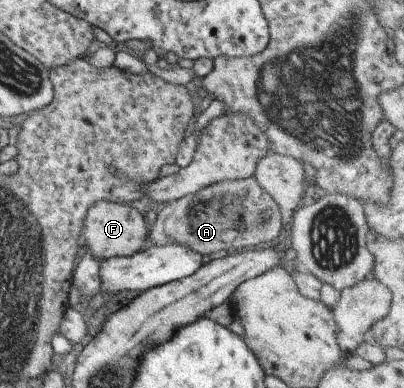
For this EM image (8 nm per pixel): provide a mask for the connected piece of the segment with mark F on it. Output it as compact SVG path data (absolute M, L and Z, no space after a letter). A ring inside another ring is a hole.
M99 201L88 208L80 231L80 236L86 240L86 252L91 253L99 262L115 256L128 257L145 249L148 246L147 235L144 217L137 209L125 203L109 201Z

